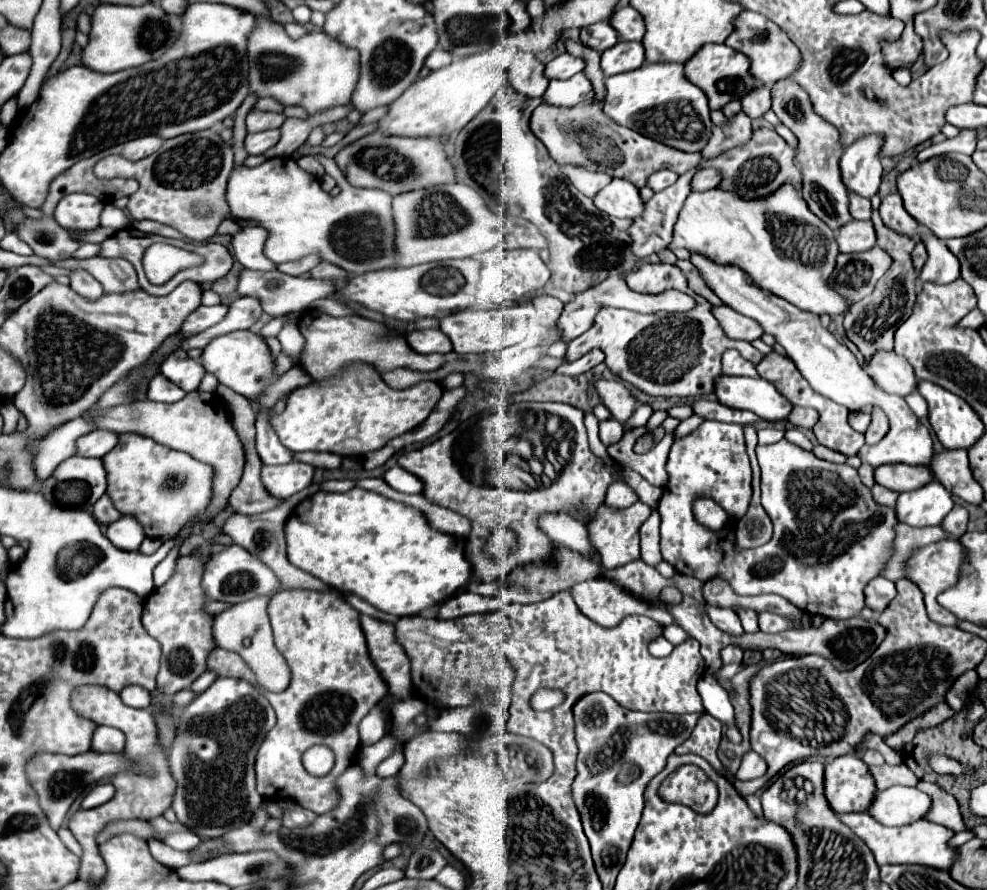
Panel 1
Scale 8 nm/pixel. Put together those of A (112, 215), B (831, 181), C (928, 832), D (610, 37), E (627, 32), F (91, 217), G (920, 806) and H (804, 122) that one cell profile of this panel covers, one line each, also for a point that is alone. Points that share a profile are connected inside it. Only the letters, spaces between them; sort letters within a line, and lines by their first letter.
A
B H
C
D
E
F
G

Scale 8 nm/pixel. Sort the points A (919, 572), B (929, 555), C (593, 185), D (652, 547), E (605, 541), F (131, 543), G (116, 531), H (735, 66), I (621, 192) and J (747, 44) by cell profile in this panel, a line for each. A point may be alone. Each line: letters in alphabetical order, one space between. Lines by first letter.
A B
C
D
E
F G
H
I
J

